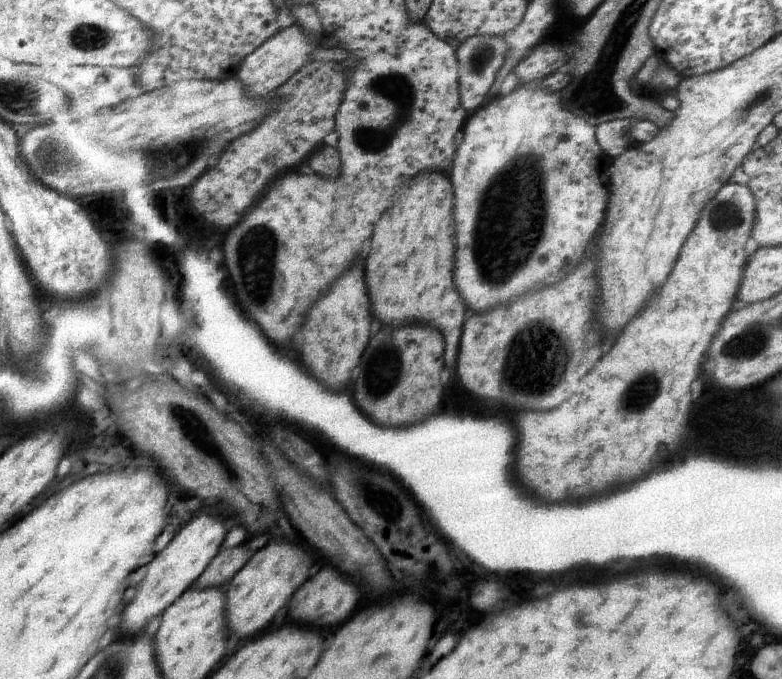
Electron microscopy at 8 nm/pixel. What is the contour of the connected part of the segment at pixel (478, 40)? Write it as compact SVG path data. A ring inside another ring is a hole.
M474 35L465 38L456 46L456 56L460 62L460 80L462 102L471 113L482 107L484 98L495 83L497 74L506 60L508 45L501 36Z

